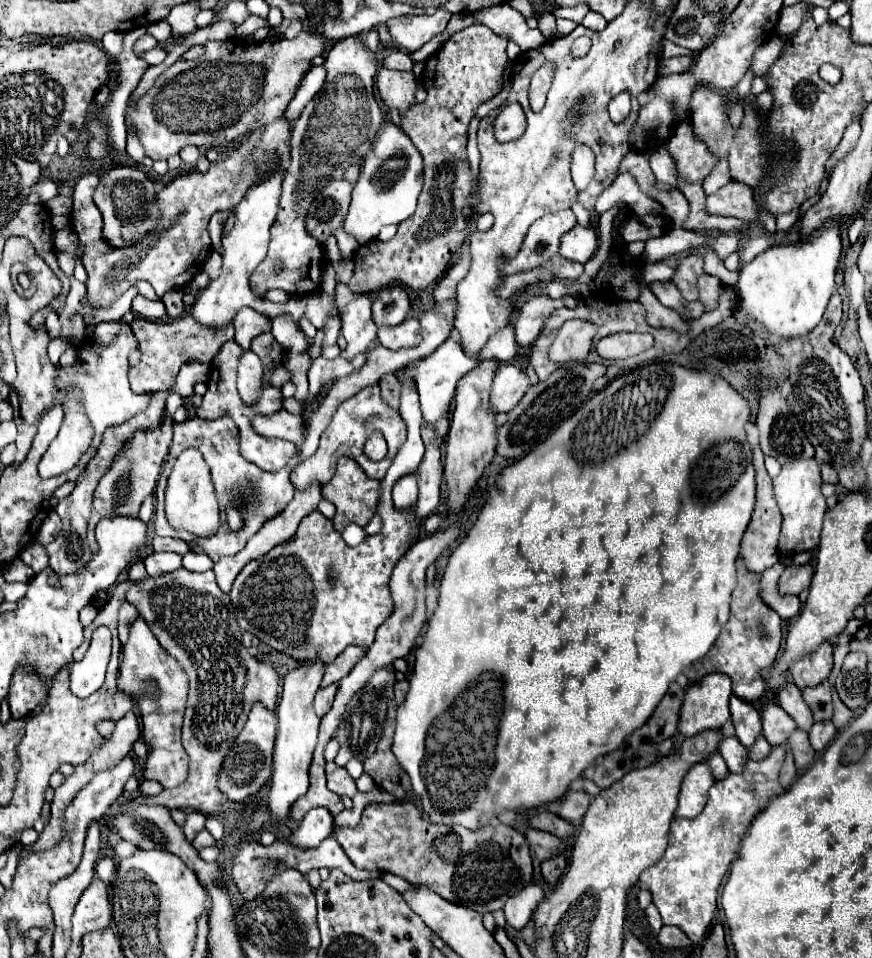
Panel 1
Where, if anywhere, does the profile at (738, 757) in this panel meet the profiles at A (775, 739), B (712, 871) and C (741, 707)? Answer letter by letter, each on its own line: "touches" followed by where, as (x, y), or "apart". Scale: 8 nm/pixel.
A: apart
B: touches (741, 770)
C: touches (741, 742)

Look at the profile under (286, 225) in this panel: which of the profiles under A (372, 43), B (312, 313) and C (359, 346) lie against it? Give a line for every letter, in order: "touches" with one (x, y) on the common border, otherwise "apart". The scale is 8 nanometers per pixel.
A: touches (366, 49)
B: touches (312, 291)
C: apart

